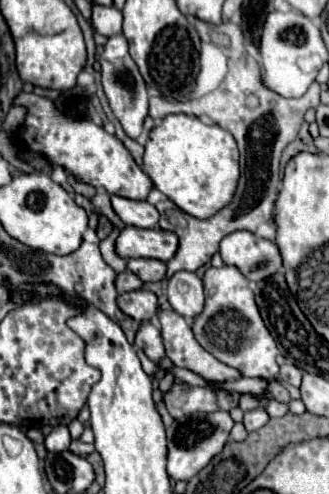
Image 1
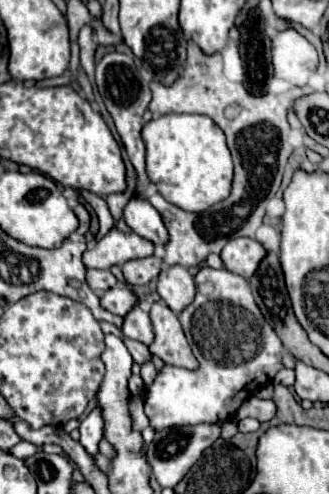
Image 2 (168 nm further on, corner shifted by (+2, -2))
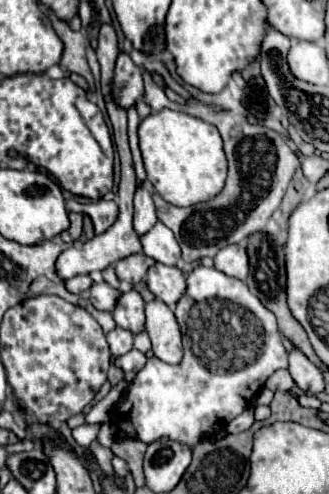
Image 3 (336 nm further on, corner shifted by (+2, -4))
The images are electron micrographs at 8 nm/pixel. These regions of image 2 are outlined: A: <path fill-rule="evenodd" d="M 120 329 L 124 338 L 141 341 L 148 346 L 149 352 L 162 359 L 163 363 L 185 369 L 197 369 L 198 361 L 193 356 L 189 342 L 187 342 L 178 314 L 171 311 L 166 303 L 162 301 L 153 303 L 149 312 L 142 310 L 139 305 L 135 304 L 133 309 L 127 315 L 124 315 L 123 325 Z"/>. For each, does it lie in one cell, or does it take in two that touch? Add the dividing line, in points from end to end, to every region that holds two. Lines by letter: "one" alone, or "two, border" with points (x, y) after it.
A: two, border (149, 312), (153, 338), (148, 346)

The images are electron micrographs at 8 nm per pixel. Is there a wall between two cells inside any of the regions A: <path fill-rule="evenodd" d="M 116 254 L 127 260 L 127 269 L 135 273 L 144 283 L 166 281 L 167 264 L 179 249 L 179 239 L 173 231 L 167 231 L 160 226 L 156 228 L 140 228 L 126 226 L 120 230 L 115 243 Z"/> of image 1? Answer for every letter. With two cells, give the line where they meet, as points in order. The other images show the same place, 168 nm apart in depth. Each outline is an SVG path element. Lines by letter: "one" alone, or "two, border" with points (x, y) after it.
A: two, border (127, 260), (130, 257), (150, 257), (158, 258), (165, 262)

